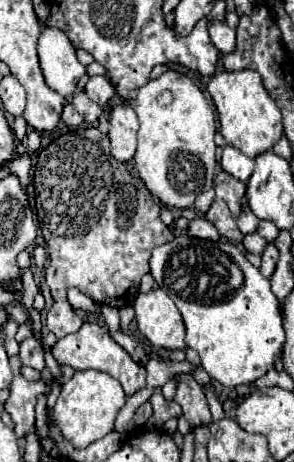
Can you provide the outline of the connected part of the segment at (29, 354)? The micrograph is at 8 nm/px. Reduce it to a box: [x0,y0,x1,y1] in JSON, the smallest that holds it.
[19,336,45,370]

